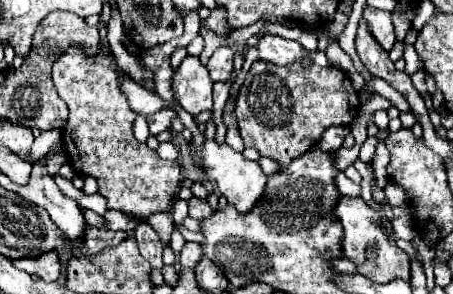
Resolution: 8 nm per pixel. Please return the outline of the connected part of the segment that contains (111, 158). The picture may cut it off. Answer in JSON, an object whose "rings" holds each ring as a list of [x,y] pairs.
{"rings":[[[100,37],[98,41],[98,53],[94,57],[86,55],[82,45],[72,45],[58,57],[58,61],[52,67],[52,79],[58,95],[66,101],[70,115],[64,133],[62,133],[63,152],[68,155],[70,165],[76,173],[94,177],[98,181],[98,193],[106,199],[108,209],[118,209],[124,215],[144,219],[152,213],[164,213],[170,209],[176,193],[178,183],[182,181],[182,173],[176,161],[164,161],[158,157],[156,151],[148,149],[146,143],[138,143],[132,133],[132,125],[136,119],[136,113],[130,109],[128,99],[120,91],[120,69],[116,67],[114,53],[110,49],[108,39]]]}

